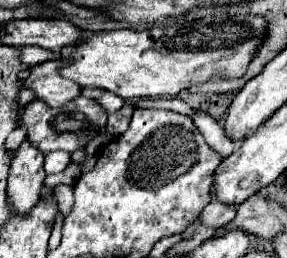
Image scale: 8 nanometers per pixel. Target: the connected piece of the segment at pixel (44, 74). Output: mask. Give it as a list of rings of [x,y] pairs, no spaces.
[[[50,60],[40,66],[34,66],[24,84],[50,106],[68,104],[82,92],[82,86],[60,76],[60,60]]]

